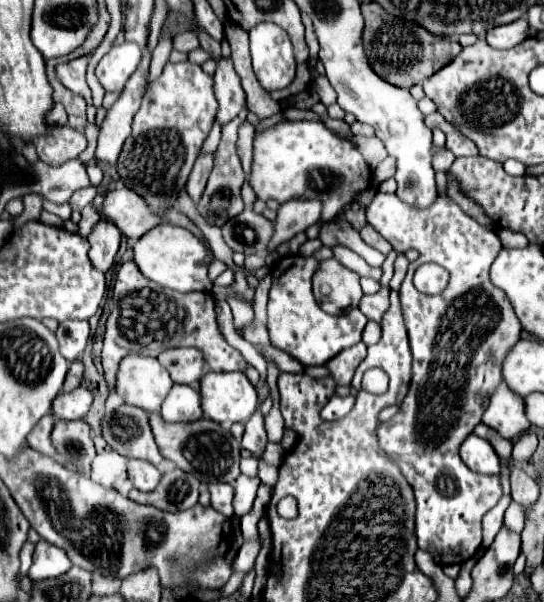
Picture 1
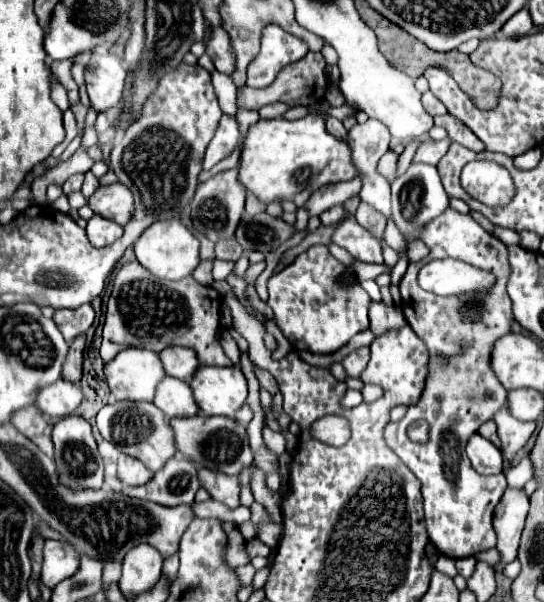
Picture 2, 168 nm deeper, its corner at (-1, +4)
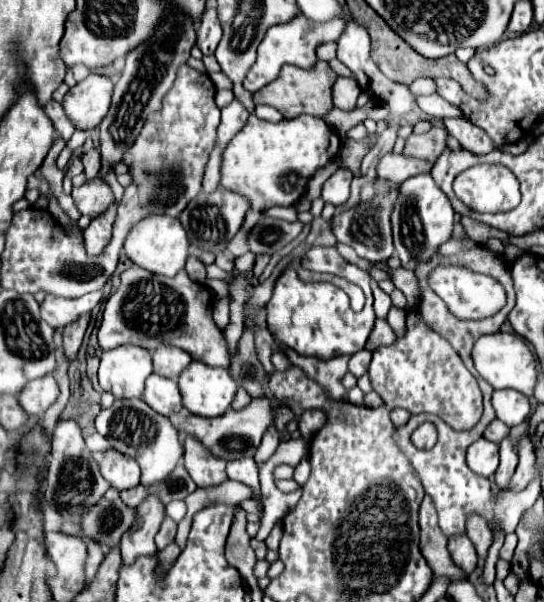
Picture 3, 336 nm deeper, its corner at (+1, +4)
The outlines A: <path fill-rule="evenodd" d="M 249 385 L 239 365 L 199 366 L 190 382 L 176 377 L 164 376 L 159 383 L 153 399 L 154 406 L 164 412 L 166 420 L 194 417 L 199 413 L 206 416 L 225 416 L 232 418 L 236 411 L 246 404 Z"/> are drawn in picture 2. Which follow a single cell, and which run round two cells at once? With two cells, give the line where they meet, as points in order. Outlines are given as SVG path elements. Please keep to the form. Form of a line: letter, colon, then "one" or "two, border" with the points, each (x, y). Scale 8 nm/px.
A: two, border (189, 382), (193, 398), (200, 412)

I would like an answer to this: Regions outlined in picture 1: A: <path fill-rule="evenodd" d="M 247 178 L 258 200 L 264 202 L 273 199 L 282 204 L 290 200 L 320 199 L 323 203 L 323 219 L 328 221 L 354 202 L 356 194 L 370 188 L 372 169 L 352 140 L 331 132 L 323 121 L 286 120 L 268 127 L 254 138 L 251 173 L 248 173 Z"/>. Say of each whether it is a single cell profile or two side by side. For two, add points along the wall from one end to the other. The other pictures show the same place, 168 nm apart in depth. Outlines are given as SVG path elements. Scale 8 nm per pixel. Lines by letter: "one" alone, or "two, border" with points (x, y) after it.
A: one

